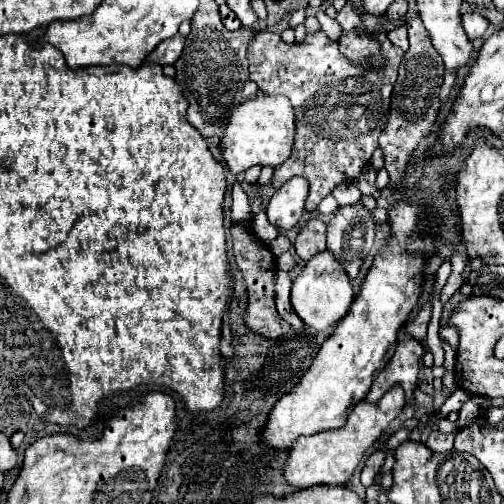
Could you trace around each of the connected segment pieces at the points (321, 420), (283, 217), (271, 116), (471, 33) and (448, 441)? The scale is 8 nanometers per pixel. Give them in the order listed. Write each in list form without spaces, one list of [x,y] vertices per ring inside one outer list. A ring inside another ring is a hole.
[[[396,201],[394,207],[390,209],[390,239],[382,247],[382,251],[376,255],[374,265],[368,271],[358,297],[350,305],[350,311],[344,315],[342,321],[338,321],[336,331],[324,341],[324,345],[320,347],[314,363],[304,373],[304,377],[300,379],[296,389],[286,393],[274,405],[274,409],[272,409],[270,417],[268,417],[266,429],[262,431],[262,439],[268,445],[272,445],[272,447],[292,447],[292,443],[300,435],[314,435],[314,433],[320,433],[320,431],[326,431],[326,429],[338,429],[338,427],[342,427],[346,423],[346,417],[352,411],[352,407],[366,397],[374,377],[388,363],[390,351],[396,345],[398,329],[404,325],[404,321],[408,319],[410,311],[414,309],[414,305],[418,301],[424,259],[434,253],[432,243],[428,239],[420,239],[414,233],[416,225],[420,225],[420,227],[428,225],[426,219],[416,219],[416,205],[408,205],[404,201]]]
[[[292,177],[286,181],[270,199],[266,207],[268,221],[280,229],[280,233],[292,229],[304,211],[304,201],[308,195],[308,181],[304,177]]]
[[[258,95],[252,101],[242,103],[230,117],[230,123],[222,137],[222,157],[232,173],[242,173],[254,165],[278,167],[292,151],[294,143],[294,111],[290,101],[282,95]]]
[[[478,13],[462,15],[462,23],[464,23],[464,31],[470,39],[480,39],[488,28],[488,20]]]
[[[432,431],[426,441],[426,445],[436,453],[450,451],[452,443],[454,443],[454,433],[442,433],[442,431]]]

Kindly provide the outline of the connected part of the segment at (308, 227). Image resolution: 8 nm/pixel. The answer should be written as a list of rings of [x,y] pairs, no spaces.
[[[320,219],[306,221],[306,225],[296,235],[294,249],[302,261],[308,261],[316,253],[324,251],[326,249],[326,223]]]

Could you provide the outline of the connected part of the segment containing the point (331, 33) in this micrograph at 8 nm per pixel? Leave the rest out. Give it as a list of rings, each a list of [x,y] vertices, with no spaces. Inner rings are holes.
[[[318,11],[318,21],[320,21],[320,27],[322,27],[322,31],[332,39],[332,41],[336,41],[338,37],[340,37],[340,25],[338,25],[338,21],[336,19],[330,19],[324,11]]]

